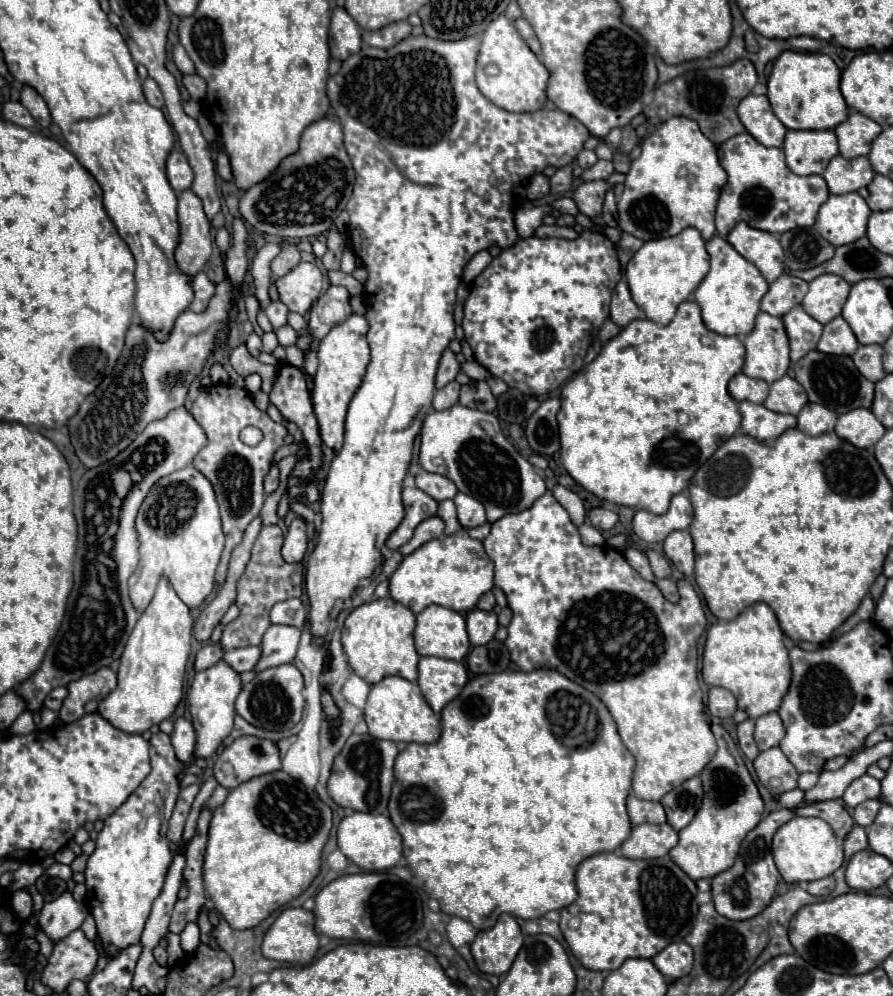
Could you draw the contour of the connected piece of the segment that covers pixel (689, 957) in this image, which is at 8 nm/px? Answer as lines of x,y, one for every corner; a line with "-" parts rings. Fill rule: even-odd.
673,942
667,948
663,948
657,956
651,958
657,968
661,968
661,974
669,980
687,976
693,968
693,950
687,942

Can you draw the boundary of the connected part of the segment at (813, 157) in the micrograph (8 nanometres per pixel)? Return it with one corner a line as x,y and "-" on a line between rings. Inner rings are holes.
787,130
785,162
797,176
823,174
829,160
839,154
833,130

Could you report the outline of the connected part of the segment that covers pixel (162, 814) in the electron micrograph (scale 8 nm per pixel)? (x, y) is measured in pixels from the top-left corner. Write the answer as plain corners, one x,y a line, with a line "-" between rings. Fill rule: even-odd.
163,732
151,736
149,754
151,774
115,814
105,818
95,850
87,860
85,886
89,890
89,912
95,918
97,936
107,958
117,956
121,948
139,942
151,904
159,896
173,860
165,828
179,794
177,774
183,772
185,766
177,762
170,736

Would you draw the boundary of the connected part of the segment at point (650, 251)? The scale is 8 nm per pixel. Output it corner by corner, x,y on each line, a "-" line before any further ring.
685,228
677,236
645,242
627,264
625,280
635,304
645,312
645,316
657,324
669,324
677,312
677,306
695,292
707,272
709,254
705,250
705,240
697,228

